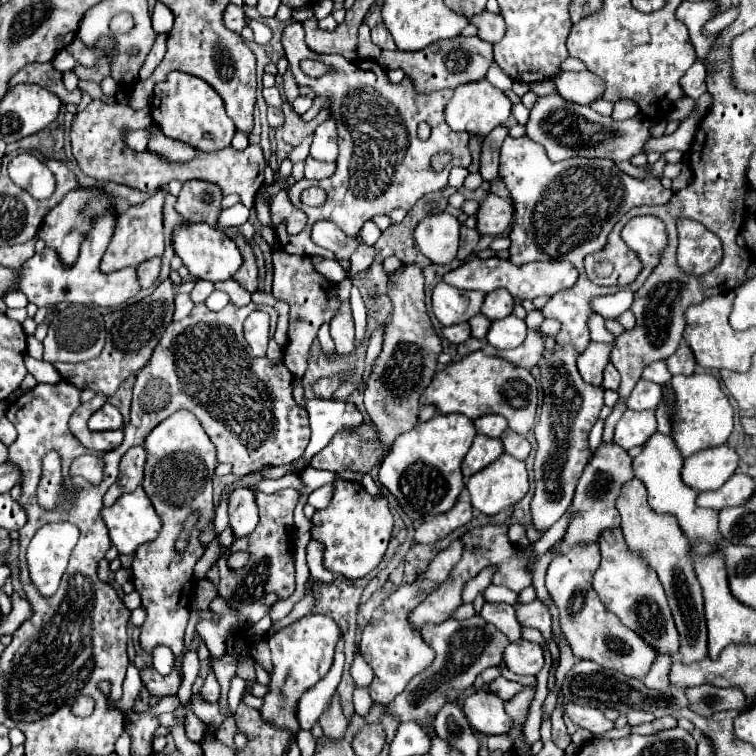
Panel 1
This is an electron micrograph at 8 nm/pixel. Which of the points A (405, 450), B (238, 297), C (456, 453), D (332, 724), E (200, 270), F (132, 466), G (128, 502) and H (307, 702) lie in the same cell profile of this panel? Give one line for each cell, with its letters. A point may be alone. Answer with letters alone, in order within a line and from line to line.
A C
B
D
E
F
G
H

